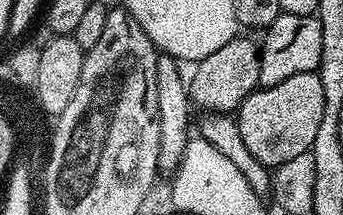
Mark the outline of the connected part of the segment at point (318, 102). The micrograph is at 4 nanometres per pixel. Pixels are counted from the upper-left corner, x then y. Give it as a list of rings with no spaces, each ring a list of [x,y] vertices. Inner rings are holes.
[[[314,71],[293,74],[293,78],[277,82],[277,86],[256,88],[237,110],[237,119],[249,154],[269,170],[275,170],[278,164],[287,166],[298,155],[310,153],[324,114],[325,86],[321,86],[318,71]]]

